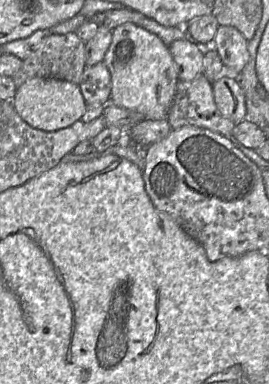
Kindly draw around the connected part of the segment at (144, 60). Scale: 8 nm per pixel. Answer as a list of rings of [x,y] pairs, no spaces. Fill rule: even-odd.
[[[124,23],[112,30],[112,40],[103,60],[111,76],[110,103],[116,107],[142,113],[145,120],[162,120],[167,117],[178,82],[177,66],[168,46],[155,34],[133,23]]]

